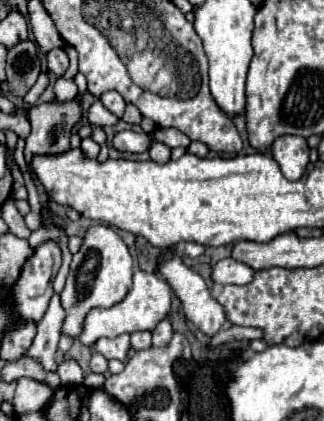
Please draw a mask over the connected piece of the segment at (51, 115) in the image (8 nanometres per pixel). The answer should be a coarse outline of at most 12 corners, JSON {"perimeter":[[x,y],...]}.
{"perimeter":[[81,102],[29,108],[25,162],[63,154]]}

